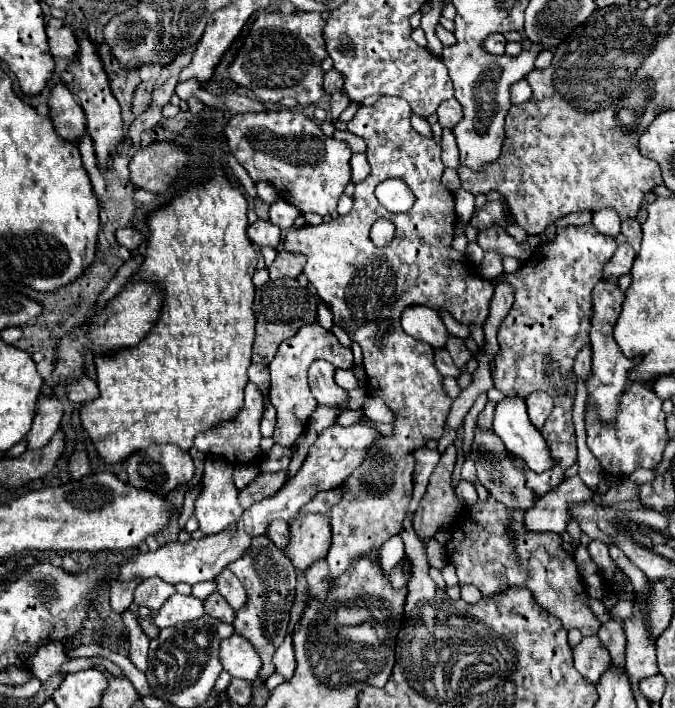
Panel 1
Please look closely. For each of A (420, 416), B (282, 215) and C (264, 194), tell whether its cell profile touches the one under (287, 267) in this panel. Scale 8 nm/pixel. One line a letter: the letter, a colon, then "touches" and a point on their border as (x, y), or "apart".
A: touches (298, 253)
B: apart
C: apart

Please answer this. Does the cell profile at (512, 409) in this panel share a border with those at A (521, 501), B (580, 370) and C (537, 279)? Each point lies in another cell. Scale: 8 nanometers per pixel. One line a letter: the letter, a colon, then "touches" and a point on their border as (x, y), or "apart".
A: touches (501, 440)
B: apart
C: touches (531, 467)

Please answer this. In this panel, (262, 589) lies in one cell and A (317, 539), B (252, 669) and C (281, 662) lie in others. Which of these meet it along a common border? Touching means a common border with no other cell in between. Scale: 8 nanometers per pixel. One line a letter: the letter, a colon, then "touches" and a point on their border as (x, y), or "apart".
A: touches (288, 559)
B: touches (254, 649)
C: touches (274, 653)

